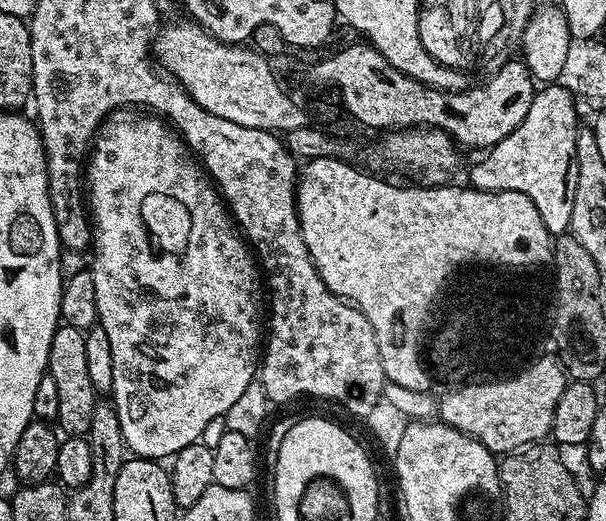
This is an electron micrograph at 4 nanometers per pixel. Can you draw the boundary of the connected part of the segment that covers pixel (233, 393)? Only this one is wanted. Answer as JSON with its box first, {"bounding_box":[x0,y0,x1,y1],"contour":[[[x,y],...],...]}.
{"bounding_box":[85,111,263,459],"contour":[[[141,111],[114,112],[102,124],[92,142],[85,168],[85,189],[89,217],[95,226],[91,301],[95,306],[95,317],[101,320],[109,353],[113,356],[111,404],[117,409],[119,427],[130,454],[150,459],[169,459],[174,453],[183,451],[183,447],[198,444],[207,423],[211,423],[211,419],[216,417],[224,417],[231,403],[235,403],[235,399],[239,399],[239,395],[243,395],[243,391],[247,391],[247,387],[255,380],[259,369],[258,346],[263,341],[263,285],[262,282],[261,285],[257,282],[259,265],[200,160],[194,156],[181,135],[160,116]]]}

